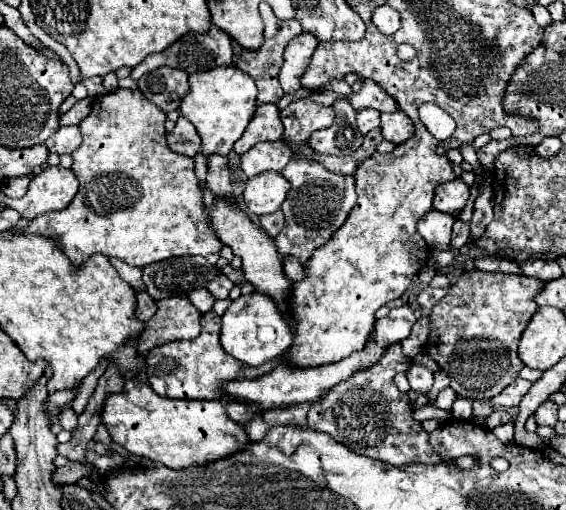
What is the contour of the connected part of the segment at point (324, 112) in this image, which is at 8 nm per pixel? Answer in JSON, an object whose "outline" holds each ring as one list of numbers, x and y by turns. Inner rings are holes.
{"outline":[[299,99,281,111,281,119,285,125,283,141,305,143,313,131,331,127,335,111,333,107,317,105,311,99]]}

